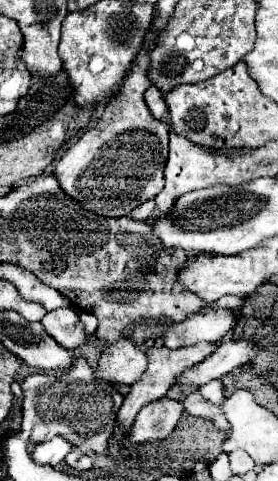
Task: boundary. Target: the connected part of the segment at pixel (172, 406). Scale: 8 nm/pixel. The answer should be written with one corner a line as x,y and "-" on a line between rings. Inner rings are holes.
157,399
145,405
137,413
127,433
127,441
133,445
141,445
165,439
175,429
181,413
183,413
183,403
171,399

